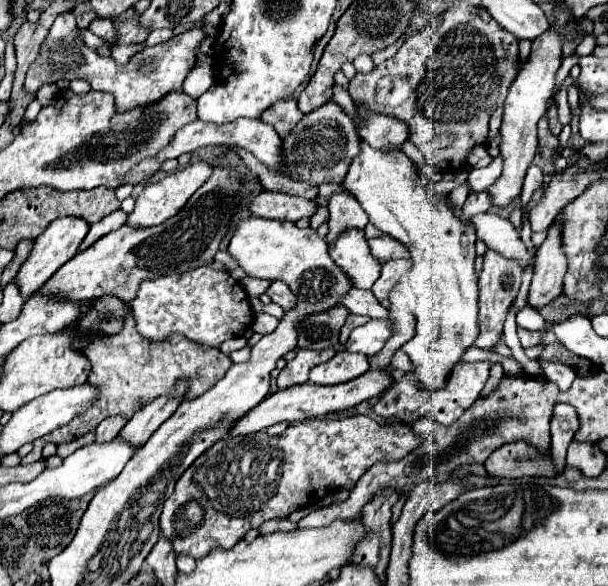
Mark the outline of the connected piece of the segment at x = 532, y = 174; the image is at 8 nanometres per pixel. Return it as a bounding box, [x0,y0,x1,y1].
[521,164,545,210]

